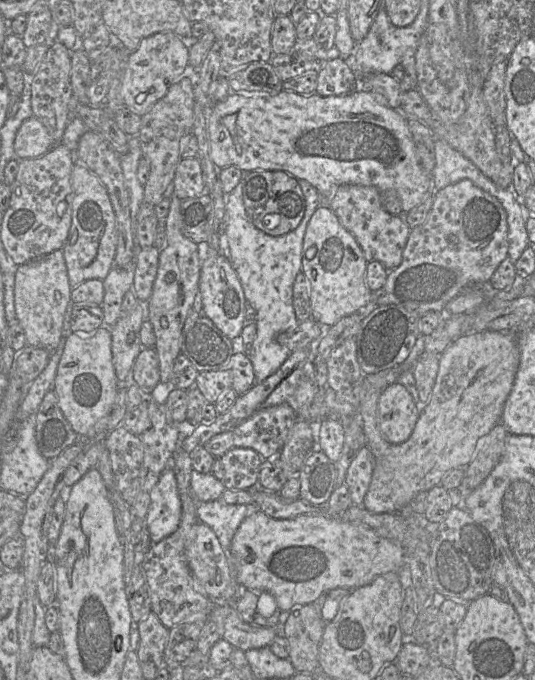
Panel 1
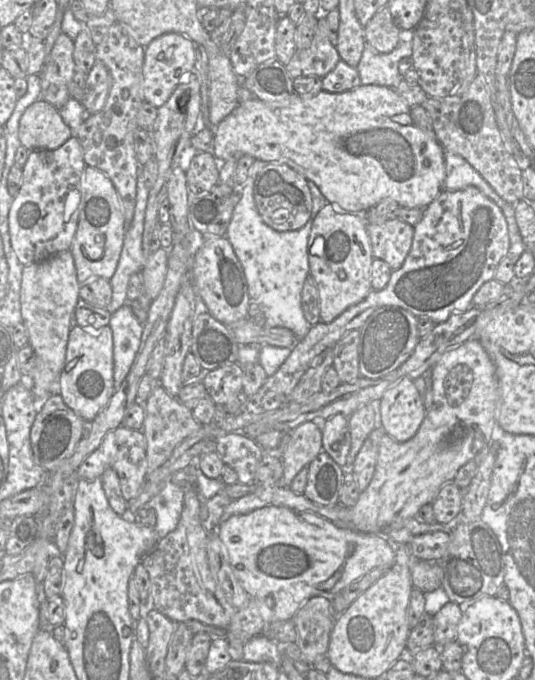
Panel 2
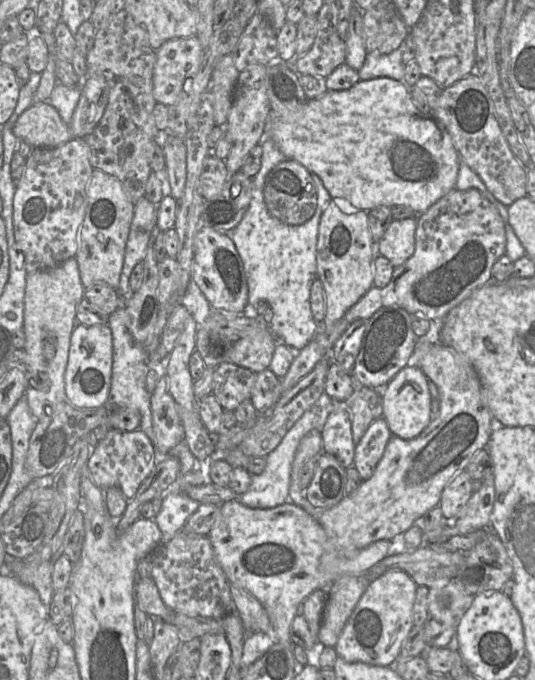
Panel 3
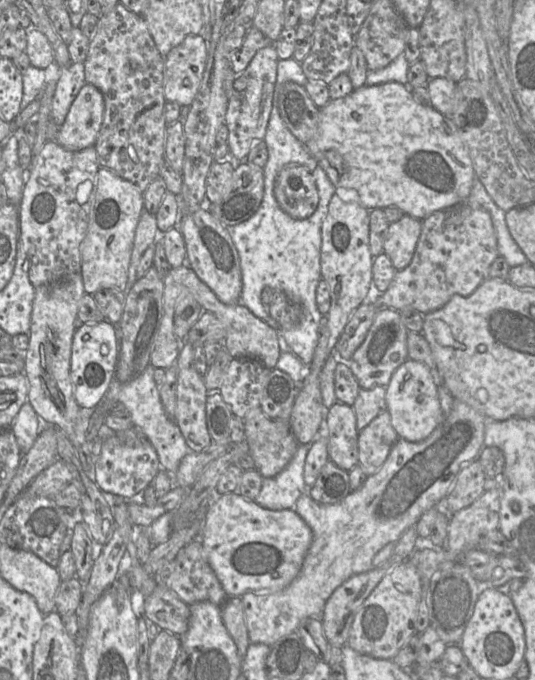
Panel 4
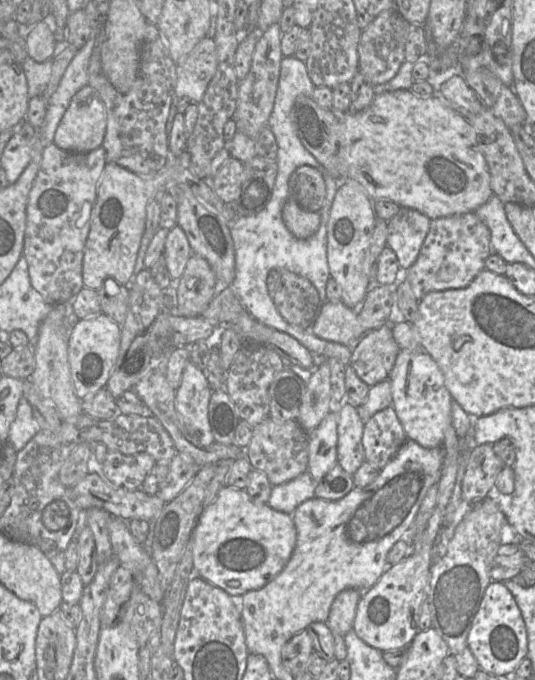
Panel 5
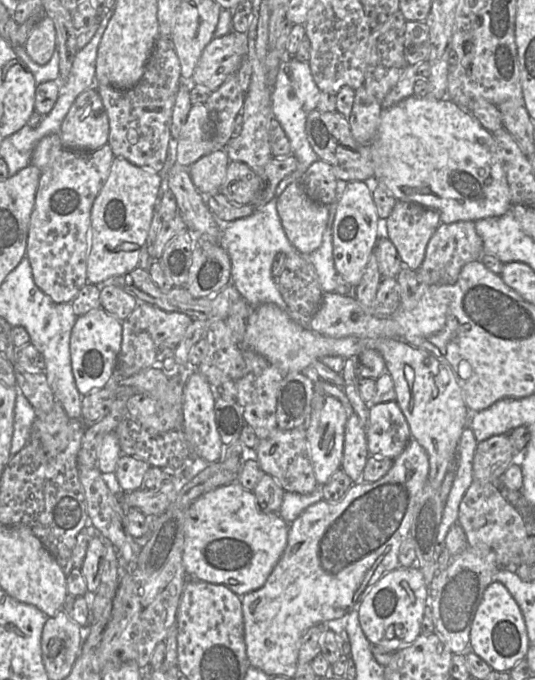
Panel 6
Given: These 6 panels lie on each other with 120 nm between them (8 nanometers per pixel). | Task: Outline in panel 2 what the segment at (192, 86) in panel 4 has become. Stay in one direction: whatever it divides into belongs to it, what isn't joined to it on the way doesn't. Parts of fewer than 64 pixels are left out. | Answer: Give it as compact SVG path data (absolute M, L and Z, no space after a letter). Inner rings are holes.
M163 34L145 47L143 64L143 100L159 108L163 106L177 85L192 72L195 63L195 43L177 34Z

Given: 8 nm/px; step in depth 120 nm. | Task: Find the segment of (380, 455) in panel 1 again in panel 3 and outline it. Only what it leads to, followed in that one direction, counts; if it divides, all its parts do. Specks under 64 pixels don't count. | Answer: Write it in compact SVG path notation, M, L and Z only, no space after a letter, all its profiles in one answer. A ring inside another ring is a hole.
M420 337L411 356L412 364L421 368L427 378L434 382L439 392L440 410L436 418L414 439L403 440L392 436L372 476L362 481L355 492L335 506L324 510L317 520L332 544L343 549L363 549L379 540L392 541L400 538L417 523L427 511L438 507L442 491L452 478L465 470L476 452L485 448L492 433L493 416L485 403L485 397L476 370L462 353L441 343Z

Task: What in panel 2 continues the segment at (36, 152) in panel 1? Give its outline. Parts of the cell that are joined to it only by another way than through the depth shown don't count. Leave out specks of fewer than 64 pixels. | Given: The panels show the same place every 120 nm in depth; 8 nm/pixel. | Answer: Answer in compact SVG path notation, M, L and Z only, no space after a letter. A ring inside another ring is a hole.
M39 99L23 113L18 128L20 144L29 151L51 151L73 137L58 109Z

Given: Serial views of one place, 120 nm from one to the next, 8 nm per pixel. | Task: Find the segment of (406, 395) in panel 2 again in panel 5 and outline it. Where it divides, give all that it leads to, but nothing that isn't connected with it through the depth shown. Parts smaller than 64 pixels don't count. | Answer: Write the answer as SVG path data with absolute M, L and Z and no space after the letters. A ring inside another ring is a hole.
M400 350L388 380L392 393L392 407L408 440L424 448L442 447L445 432L452 426L452 397L435 361L423 350Z

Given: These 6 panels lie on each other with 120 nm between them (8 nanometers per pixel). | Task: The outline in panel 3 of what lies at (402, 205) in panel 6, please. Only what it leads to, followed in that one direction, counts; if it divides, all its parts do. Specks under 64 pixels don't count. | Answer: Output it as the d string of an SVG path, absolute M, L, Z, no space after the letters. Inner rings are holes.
M417 217L393 220L381 240L376 254L389 260L394 268L404 264L415 251Z

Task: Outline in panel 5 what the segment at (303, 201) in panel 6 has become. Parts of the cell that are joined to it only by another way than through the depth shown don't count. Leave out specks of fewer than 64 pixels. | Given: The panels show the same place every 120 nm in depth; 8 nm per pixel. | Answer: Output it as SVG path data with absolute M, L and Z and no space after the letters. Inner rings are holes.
M292 197L283 206L282 219L289 232L298 239L311 237L320 225L320 214L304 210Z

